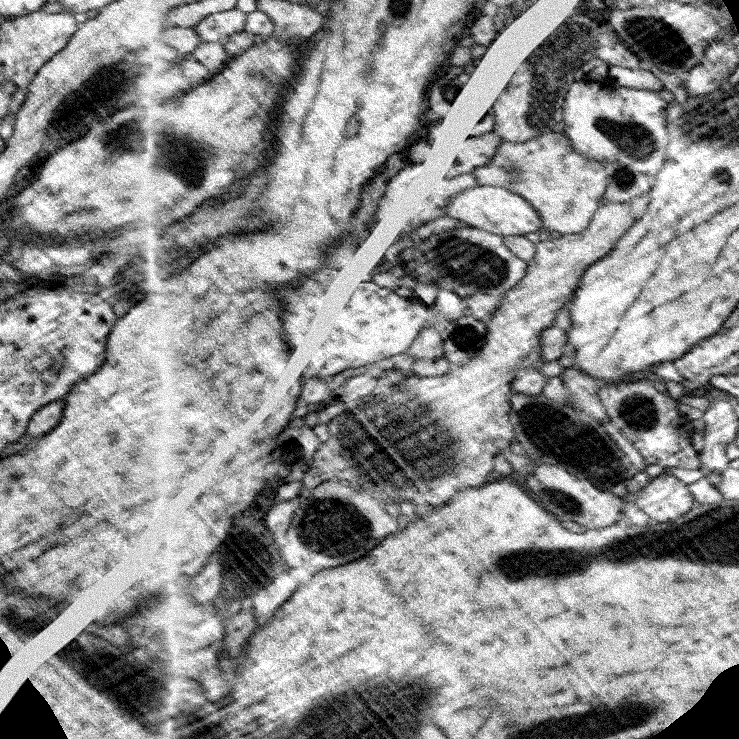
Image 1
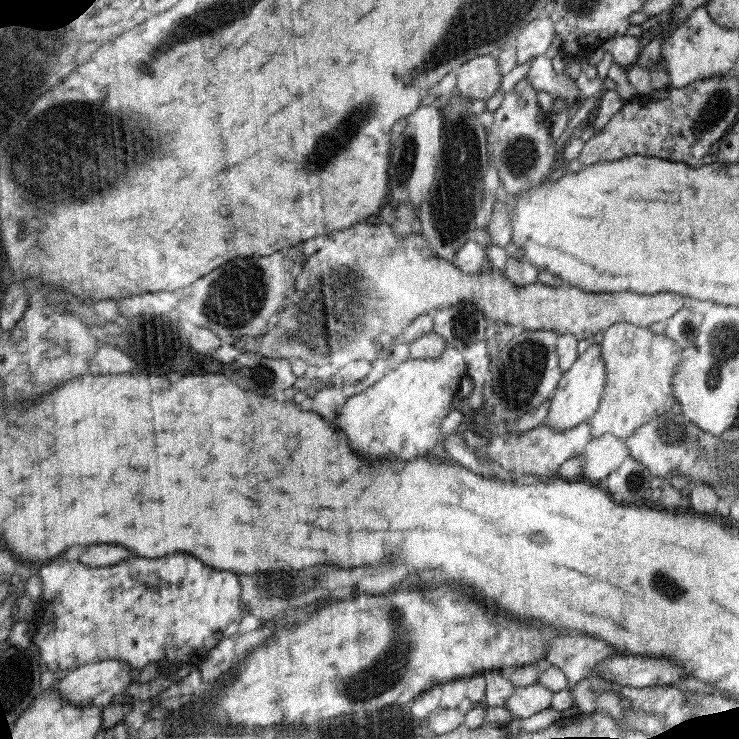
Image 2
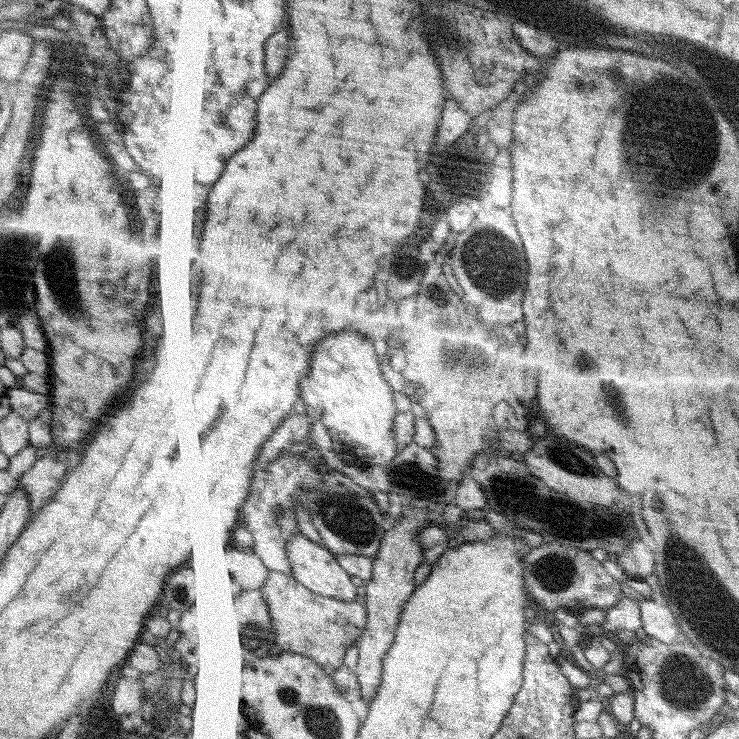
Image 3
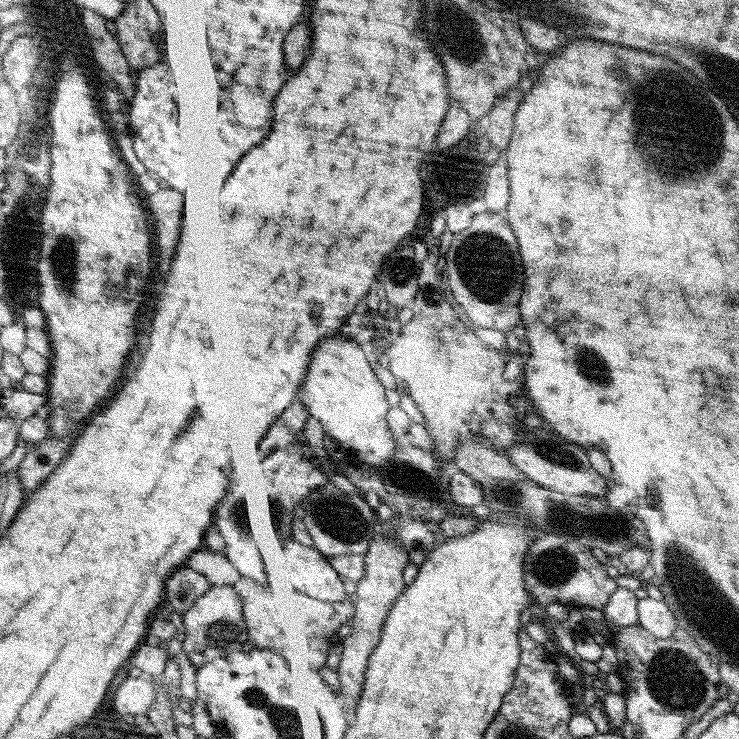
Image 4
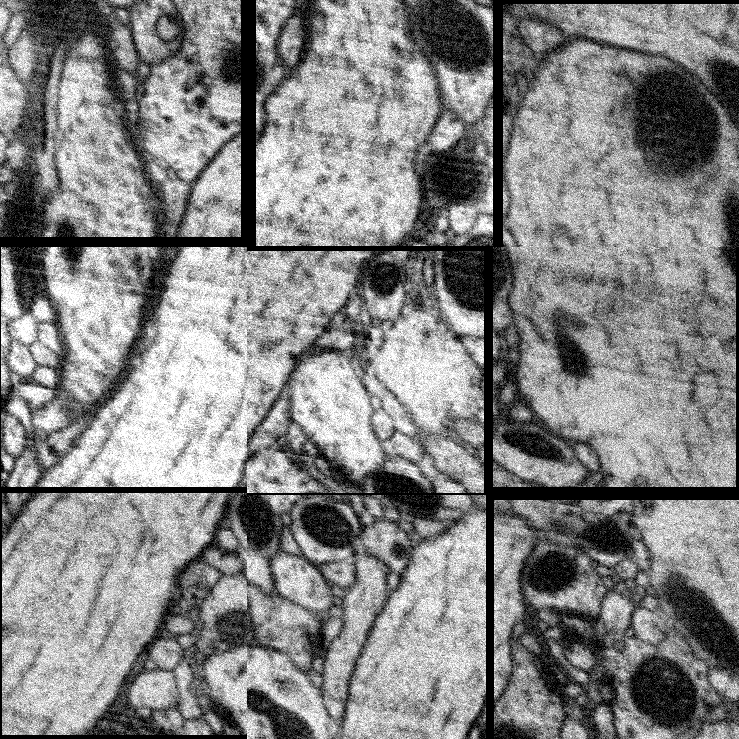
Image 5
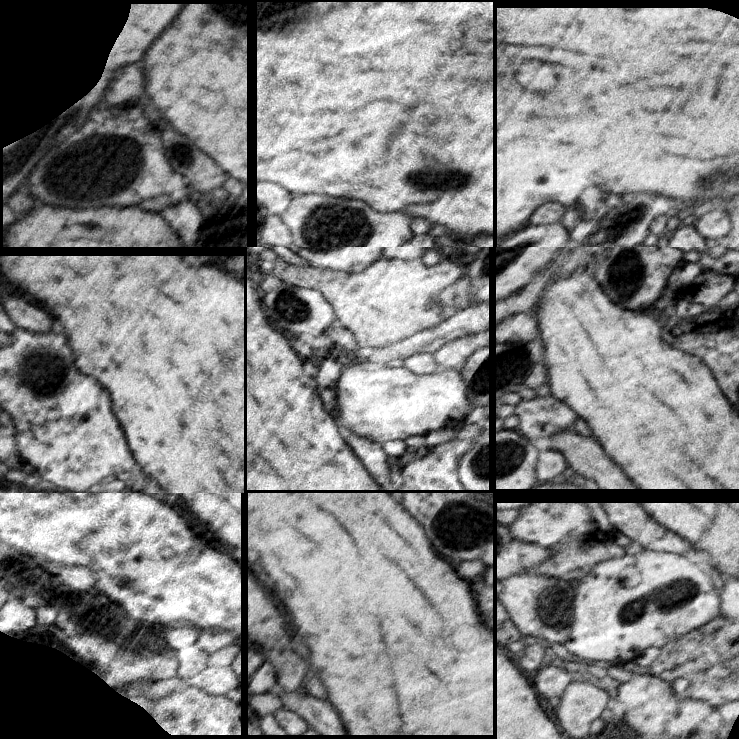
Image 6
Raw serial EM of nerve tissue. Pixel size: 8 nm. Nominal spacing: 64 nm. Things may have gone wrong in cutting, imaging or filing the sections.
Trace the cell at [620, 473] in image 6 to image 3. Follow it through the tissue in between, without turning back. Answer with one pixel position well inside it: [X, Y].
[472, 393]

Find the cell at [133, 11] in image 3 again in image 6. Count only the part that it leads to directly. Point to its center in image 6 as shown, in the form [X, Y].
[0, 444]

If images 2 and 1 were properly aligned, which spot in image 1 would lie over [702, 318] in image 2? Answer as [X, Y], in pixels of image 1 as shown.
[642, 174]

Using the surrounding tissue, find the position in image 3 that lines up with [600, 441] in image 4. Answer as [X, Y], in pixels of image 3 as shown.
[606, 444]

